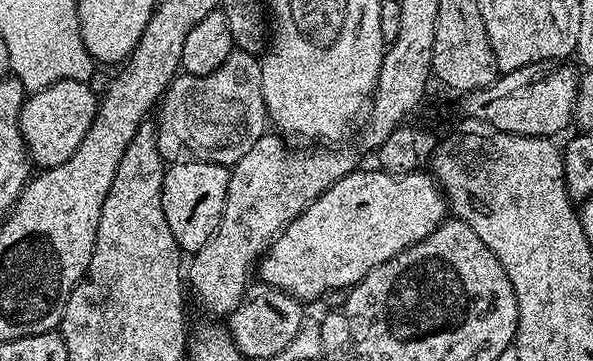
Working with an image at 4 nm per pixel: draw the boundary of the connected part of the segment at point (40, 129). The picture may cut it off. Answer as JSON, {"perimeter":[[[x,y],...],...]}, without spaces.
{"perimeter":[[[58,81],[24,100],[19,130],[27,142],[30,160],[40,170],[65,163],[65,159],[69,159],[69,155],[81,147],[81,139],[85,139],[97,108],[97,93],[91,87],[86,81]]]}

